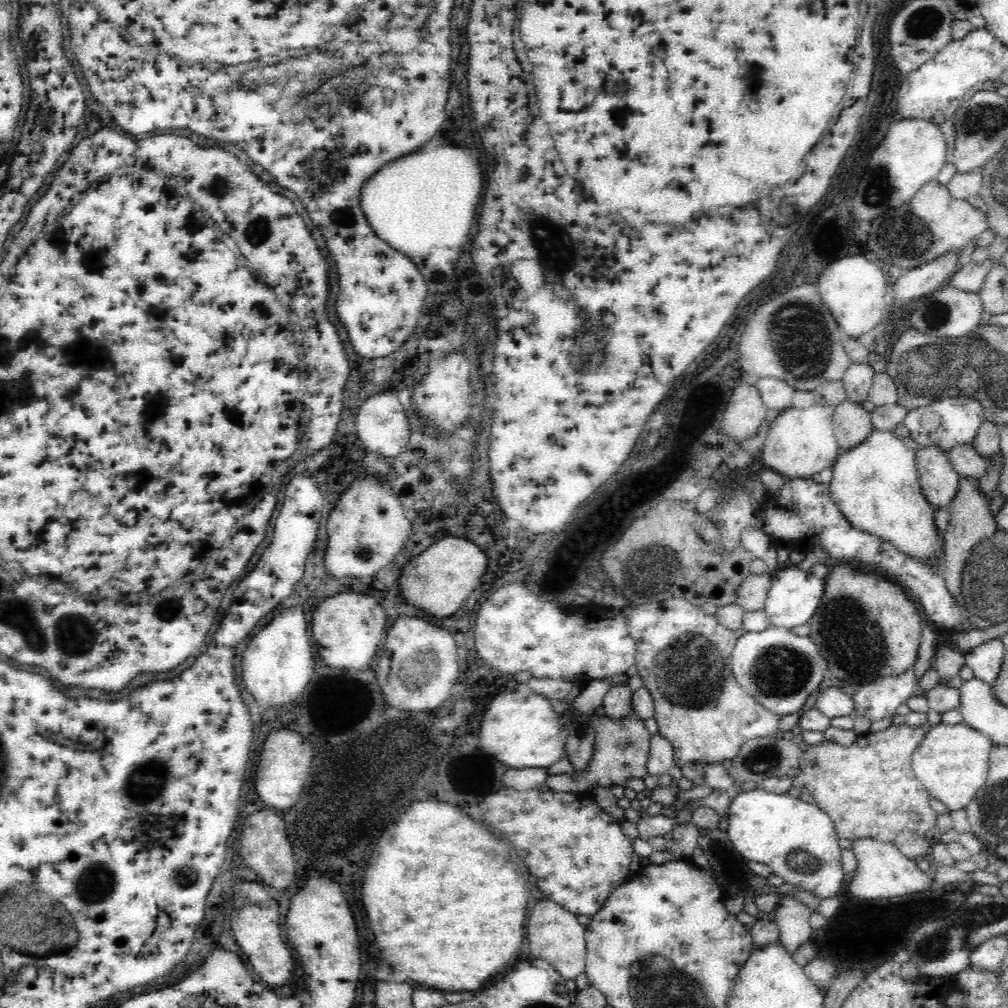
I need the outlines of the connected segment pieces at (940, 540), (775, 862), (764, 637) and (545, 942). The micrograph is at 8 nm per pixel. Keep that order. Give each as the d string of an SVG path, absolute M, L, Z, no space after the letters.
M874 430L864 442L854 447L853 450L840 452L836 463L832 466L832 471L834 474L829 483L830 497L854 528L889 542L909 558L927 560L928 565L938 567L943 576L942 546L944 546L944 537L938 533L938 529L934 525L935 509L924 497L919 484L916 450L910 449L904 440L896 437L890 431Z
M760 788L740 792L730 799L728 806L728 829L730 844L744 858L761 862L772 869L773 874L784 879L786 887L796 886L801 890L808 890L816 898L830 898L837 896L844 882L844 868L840 861L840 851L843 849L838 843L838 835L830 815L820 809L818 805L802 801L799 797L766 792Z
M770 625L762 632L748 632L737 638L731 652L733 675L741 689L767 710L780 715L798 713L806 698L816 692L826 670L826 660L810 636L796 636L786 628Z
M551 900L538 902L528 916L526 934L530 941L531 957L549 962L555 970L567 980L575 980L586 966L586 947L584 926L576 915L568 913L562 906Z

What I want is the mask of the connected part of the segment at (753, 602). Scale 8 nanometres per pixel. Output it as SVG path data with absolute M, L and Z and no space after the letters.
M768 572L751 574L738 586L735 603L739 604L745 612L763 610L771 582L771 574Z

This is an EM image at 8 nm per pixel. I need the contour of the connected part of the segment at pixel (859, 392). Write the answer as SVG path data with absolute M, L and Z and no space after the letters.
M866 360L863 363L851 362L841 380L850 402L862 405L868 400L874 373L874 369L868 365Z

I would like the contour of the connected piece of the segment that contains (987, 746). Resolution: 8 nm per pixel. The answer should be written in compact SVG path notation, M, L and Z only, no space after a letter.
M940 722L924 734L922 742L914 750L912 754L912 768L916 778L924 785L931 797L940 800L950 812L965 810L966 806L974 798L977 790L982 788L984 782L986 782L992 746L993 742L988 736L978 732L978 730L974 730L974 728L964 722L952 725Z

